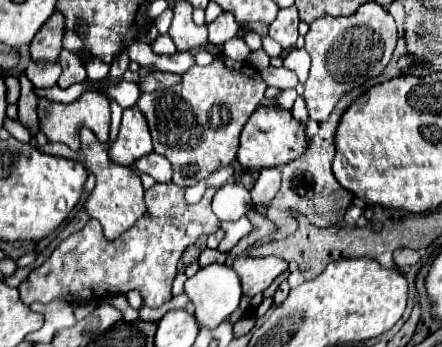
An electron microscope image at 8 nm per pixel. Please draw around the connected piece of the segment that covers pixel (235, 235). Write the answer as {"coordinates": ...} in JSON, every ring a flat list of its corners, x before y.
{"coordinates":[[241,217,237,221,225,221,225,223,221,223,223,237,221,237,221,243,219,243,219,251,223,251,223,253,231,251,251,231,253,231,253,225,251,225,251,221,247,217]]}

